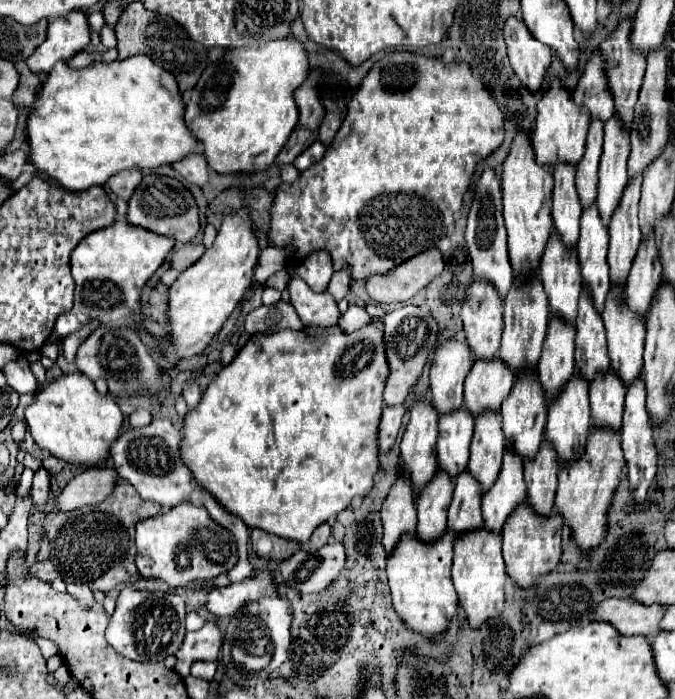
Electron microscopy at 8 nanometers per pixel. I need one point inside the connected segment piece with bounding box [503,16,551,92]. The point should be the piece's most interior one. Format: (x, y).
(530, 59)

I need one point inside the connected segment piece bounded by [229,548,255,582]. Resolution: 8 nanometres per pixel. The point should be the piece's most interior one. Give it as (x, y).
(242, 570)

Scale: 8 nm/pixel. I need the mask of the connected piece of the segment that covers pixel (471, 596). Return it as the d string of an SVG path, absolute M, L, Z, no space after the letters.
M481 526L477 528L477 532L469 532L469 536L455 540L453 550L453 584L459 594L459 602L469 618L469 624L477 628L481 622L497 618L503 610L507 572L501 556L501 534L489 536L489 532L485 532L485 526Z

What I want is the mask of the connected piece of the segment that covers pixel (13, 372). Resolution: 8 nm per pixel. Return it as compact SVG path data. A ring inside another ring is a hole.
M13 360L13 362L5 364L5 366L1 368L1 372L5 374L7 384L9 384L13 390L17 390L19 394L33 394L33 392L37 392L37 388L39 388L39 384L37 384L33 372L29 370L29 364L23 364L23 362L19 362L19 360Z

